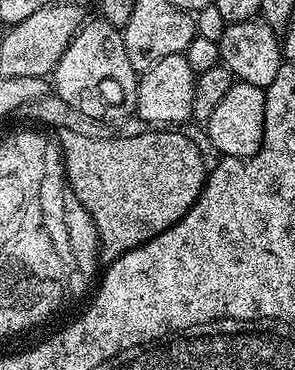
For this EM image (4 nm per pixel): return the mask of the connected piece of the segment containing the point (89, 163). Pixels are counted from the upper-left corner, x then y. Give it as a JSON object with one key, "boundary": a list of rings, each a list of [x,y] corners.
{"boundary":[[[63,130],[58,133],[57,143],[63,153],[63,166],[67,170],[67,181],[73,186],[73,194],[77,194],[77,198],[81,198],[81,206],[85,206],[85,210],[89,210],[89,218],[93,218],[93,222],[97,226],[97,234],[99,235],[99,255],[104,261],[110,262],[117,259],[118,256],[125,255],[129,250],[133,250],[137,246],[141,246],[145,242],[149,242],[153,238],[157,238],[157,234],[161,234],[165,230],[169,230],[179,219],[186,214],[193,206],[193,202],[197,202],[197,198],[201,194],[203,184],[209,175],[209,164],[203,161],[203,152],[190,140],[187,136],[182,136],[179,130],[143,130],[147,132],[139,132],[136,136],[118,136],[112,134],[103,138],[88,138],[86,135],[73,134],[70,130]]]}

